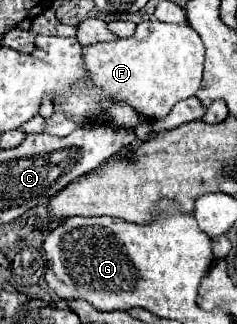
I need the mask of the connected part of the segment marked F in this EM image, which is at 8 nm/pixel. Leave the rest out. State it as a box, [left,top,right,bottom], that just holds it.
[83,20,203,118]

